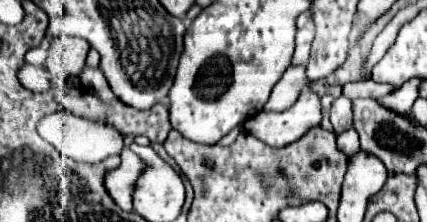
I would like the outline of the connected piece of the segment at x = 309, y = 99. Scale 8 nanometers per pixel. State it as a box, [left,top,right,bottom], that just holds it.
[244,90,320,148]

